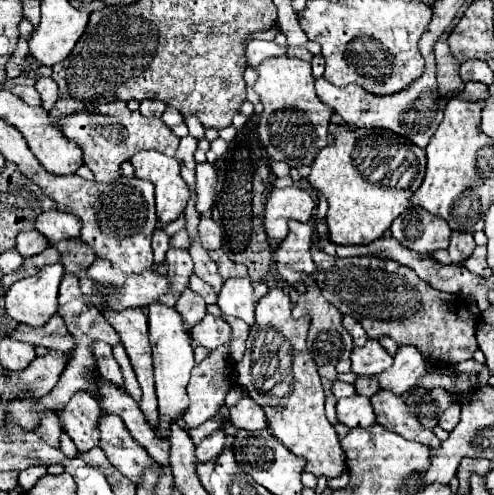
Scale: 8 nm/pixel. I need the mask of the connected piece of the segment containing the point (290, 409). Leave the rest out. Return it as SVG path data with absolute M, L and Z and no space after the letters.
M272 288L256 304L256 324L246 340L244 360L236 364L236 382L248 388L270 420L270 432L296 456L306 458L306 472L334 478L346 468L346 454L334 426L324 416L324 390L318 366L306 350L310 318L292 318L292 304L282 288Z

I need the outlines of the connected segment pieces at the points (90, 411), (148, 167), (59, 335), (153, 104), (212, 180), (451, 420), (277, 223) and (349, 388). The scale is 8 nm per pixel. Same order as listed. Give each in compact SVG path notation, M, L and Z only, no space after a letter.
M84 390L76 392L70 402L58 410L58 418L78 450L86 452L92 446L98 446L100 412L100 404Z
M142 150L130 158L136 178L150 180L156 188L156 212L162 224L176 220L188 202L190 190L180 178L180 164L158 150Z
M50 316L50 320L42 328L30 328L28 324L18 324L18 328L10 334L16 340L46 346L48 350L58 350L64 354L72 354L76 348L76 340L66 328L62 316Z
M146 98L140 102L140 114L142 116L148 116L148 118L160 118L166 110L166 104L162 100L152 100L152 98Z
M204 162L196 166L196 210L204 216L210 214L216 204L216 182L218 174L212 164Z
M452 404L442 416L440 416L440 426L444 428L444 430L452 430L454 428L454 424L458 424L458 420L460 420L460 408L458 408L458 404Z
M298 186L272 190L264 208L264 230L268 238L282 242L290 232L288 220L294 218L300 222L308 222L312 218L314 208L314 198Z
M338 380L338 382L334 382L332 392L334 392L336 398L344 398L344 396L356 394L356 388L354 388L354 384L346 384L346 382L340 382L340 380Z

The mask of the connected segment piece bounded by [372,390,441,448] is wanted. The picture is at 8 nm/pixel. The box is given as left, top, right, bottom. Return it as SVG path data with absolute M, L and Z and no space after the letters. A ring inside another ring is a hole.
M378 390L372 396L372 408L376 414L376 422L380 426L396 434L402 434L406 440L416 440L432 448L441 446L441 441L432 430L424 428L420 421L408 412L402 396L394 396L388 390Z

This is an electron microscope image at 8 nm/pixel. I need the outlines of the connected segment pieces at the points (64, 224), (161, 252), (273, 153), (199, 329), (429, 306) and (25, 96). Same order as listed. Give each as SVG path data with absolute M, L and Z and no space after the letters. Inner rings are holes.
M48 210L36 218L36 230L50 244L58 244L60 240L74 240L80 236L80 220L66 212Z
M156 228L154 236L152 236L152 250L154 250L154 264L160 266L166 258L170 246L170 236L166 236L166 232L162 228Z
M288 56L264 60L258 66L258 80L254 84L254 92L260 96L260 102L264 106L258 122L258 134L270 158L282 160L294 168L300 168L302 164L310 166L316 154L324 146L332 144L334 138L328 132L328 124L334 110L320 102L316 96L310 62Z
M206 314L198 324L190 328L190 336L196 346L216 350L218 346L230 340L230 326L222 318L214 318L212 314Z
M316 252L314 264L316 284L324 298L342 314L354 316L364 326L368 338L380 340L382 336L390 336L398 346L414 344L424 358L432 358L444 366L468 360L478 350L476 320L470 316L468 306L464 306L464 316L458 314L462 308L458 308L456 296L436 292L412 268L396 260L378 260L378 256L338 258L326 252Z
M14 86L12 92L14 92L16 96L20 96L20 98L22 98L26 104L30 104L30 106L42 106L40 94L36 92L34 86Z

